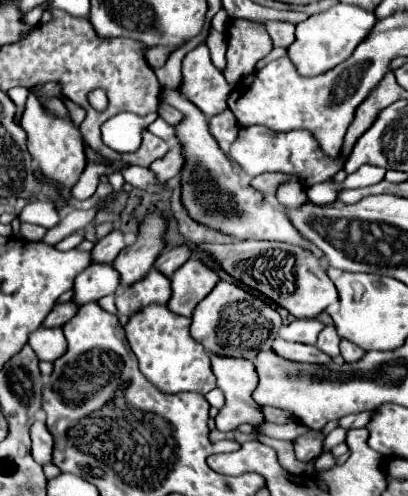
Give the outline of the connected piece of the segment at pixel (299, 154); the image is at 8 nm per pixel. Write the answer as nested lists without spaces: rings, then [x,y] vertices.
[[[264,125],[242,127],[238,141],[230,145],[230,155],[250,177],[256,177],[262,173],[286,173],[286,175],[298,177],[304,187],[328,181],[332,175],[336,175],[344,167],[344,157],[324,155],[316,137],[306,129],[278,133]]]

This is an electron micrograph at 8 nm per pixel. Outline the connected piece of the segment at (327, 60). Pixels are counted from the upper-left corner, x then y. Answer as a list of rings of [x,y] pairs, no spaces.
[[[336,3],[328,11],[310,15],[306,21],[296,25],[296,41],[288,47],[288,57],[300,75],[322,75],[346,61],[352,55],[352,49],[356,49],[368,37],[376,23],[376,13],[366,11],[358,5]]]

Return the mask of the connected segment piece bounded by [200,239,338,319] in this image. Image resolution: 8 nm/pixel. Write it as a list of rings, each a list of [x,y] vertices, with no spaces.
[[[256,239],[234,241],[228,245],[200,245],[200,247],[212,253],[214,259],[222,265],[222,269],[228,271],[234,279],[238,279],[244,287],[260,291],[274,303],[288,309],[294,317],[300,319],[316,317],[330,303],[338,301],[336,287],[330,281],[322,259],[304,247],[282,241],[256,241]]]

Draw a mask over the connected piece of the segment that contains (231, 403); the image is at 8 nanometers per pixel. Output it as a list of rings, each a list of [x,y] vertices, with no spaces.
[[[210,355],[210,365],[212,373],[216,375],[216,385],[224,391],[226,395],[226,405],[218,411],[216,415],[216,429],[218,431],[234,431],[242,423],[262,423],[262,409],[252,401],[252,389],[256,389],[256,369],[250,359],[244,357],[224,357],[224,355]]]

